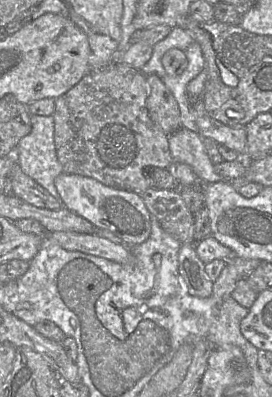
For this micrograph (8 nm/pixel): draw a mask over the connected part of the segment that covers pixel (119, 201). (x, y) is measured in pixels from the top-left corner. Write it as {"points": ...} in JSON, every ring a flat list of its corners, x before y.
{"points":[[64,172,55,178,54,185,63,206,85,218,97,228,110,231,130,245,139,245,149,238,151,214,141,195,104,185,90,177]]}

